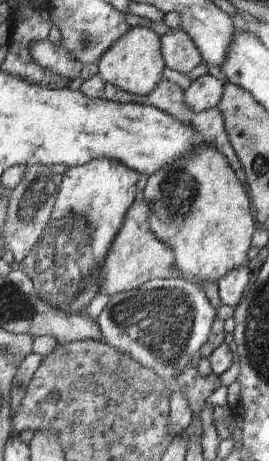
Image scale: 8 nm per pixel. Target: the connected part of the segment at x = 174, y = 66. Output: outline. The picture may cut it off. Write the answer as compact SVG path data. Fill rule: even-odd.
M180 29L162 36L160 41L165 67L171 70L185 74L203 61L197 45Z

